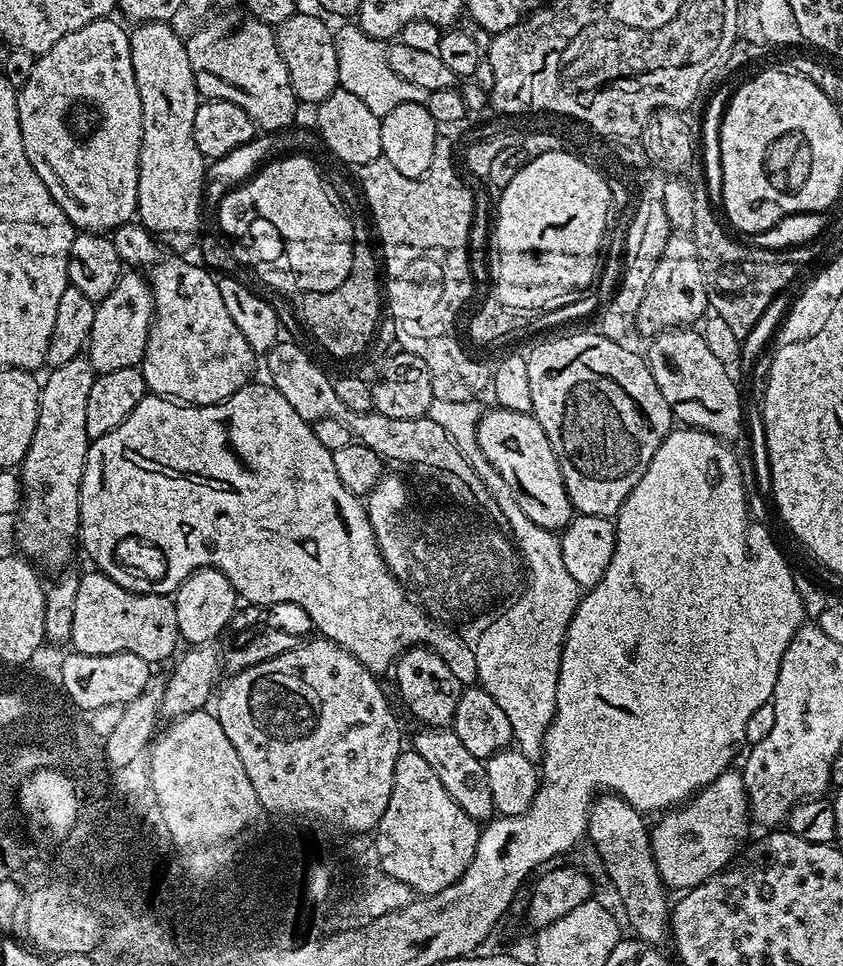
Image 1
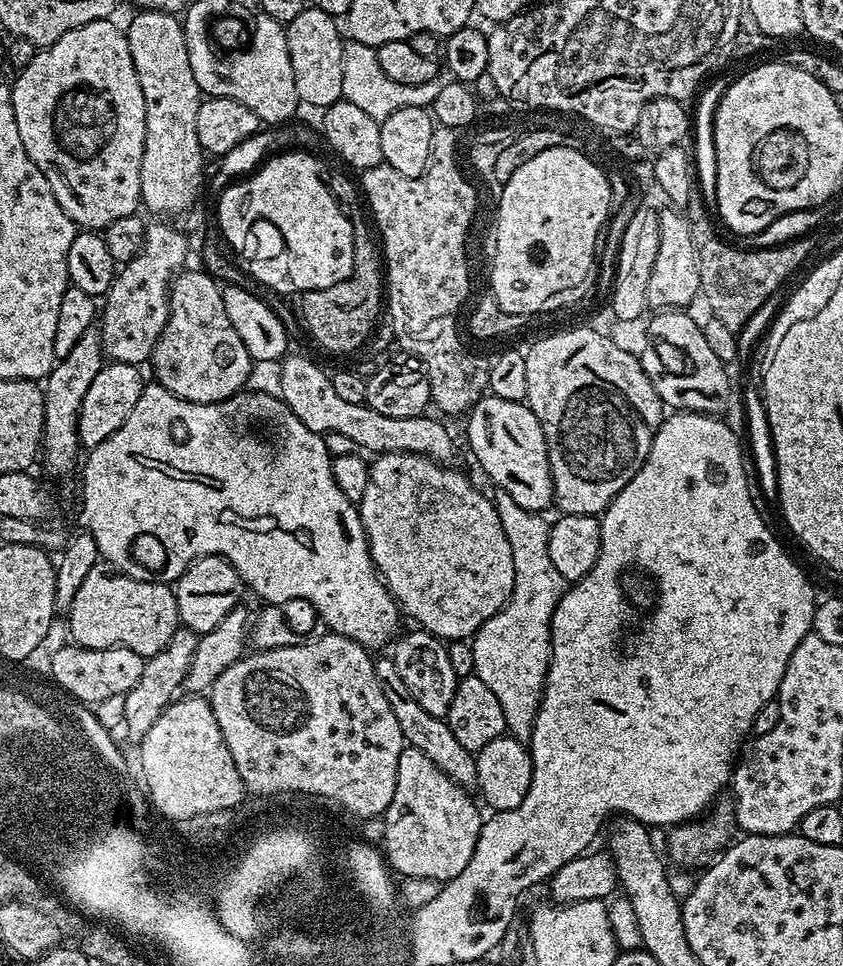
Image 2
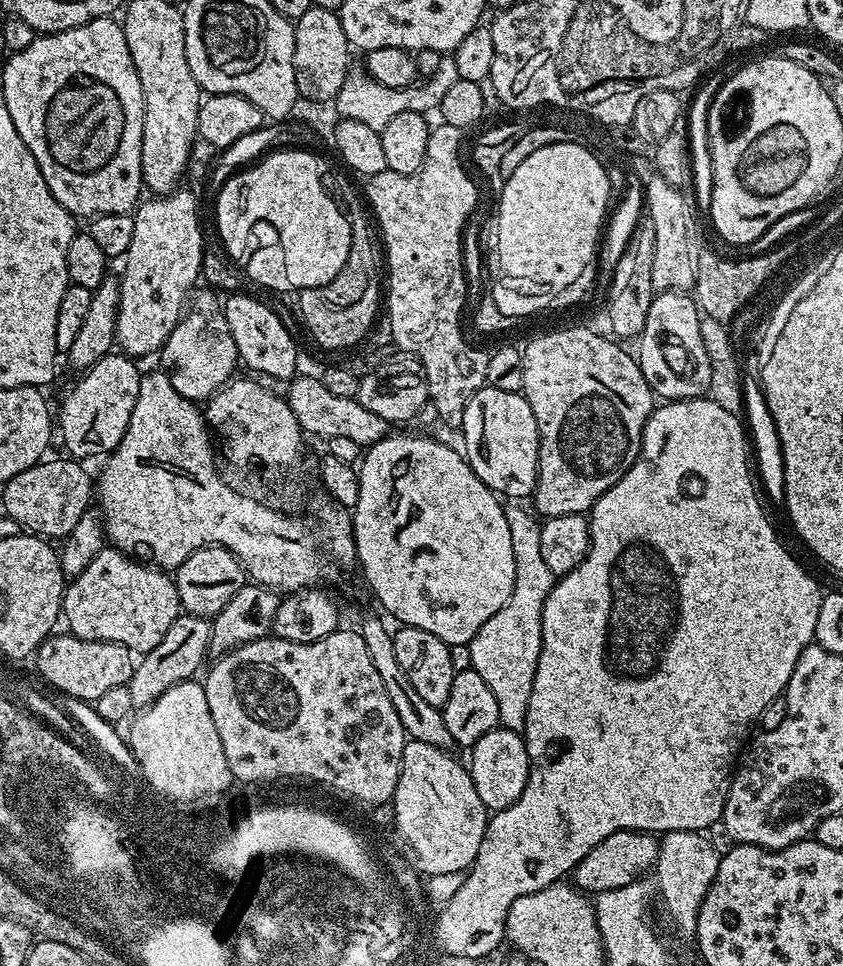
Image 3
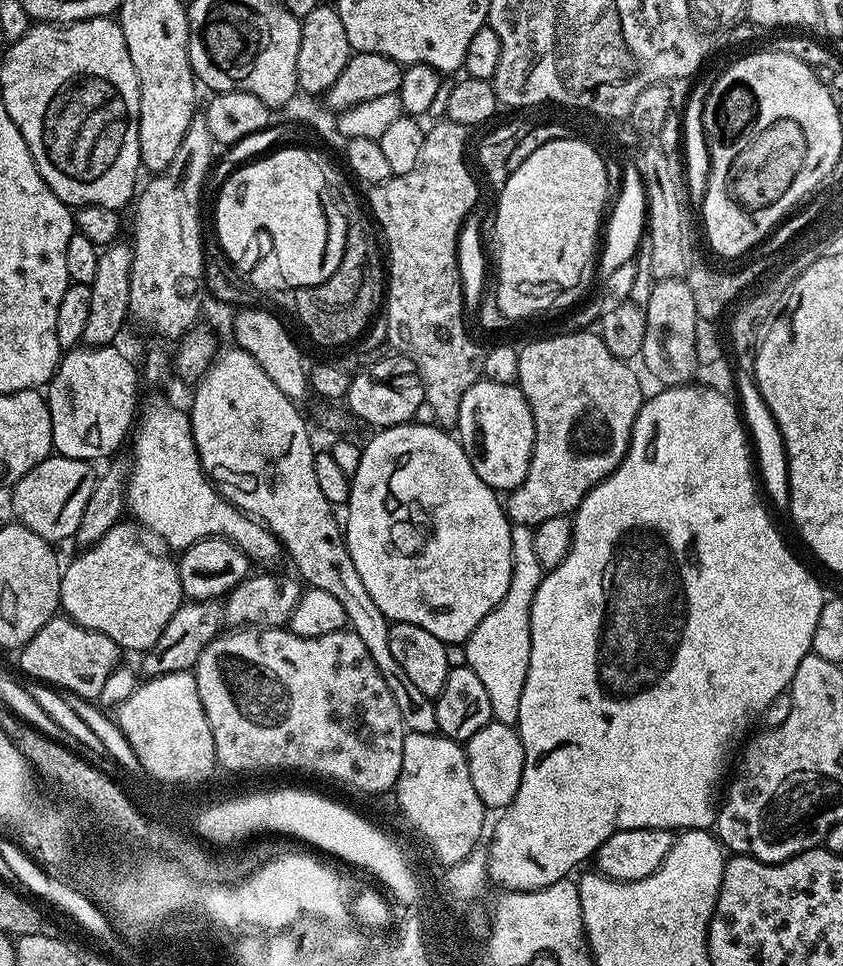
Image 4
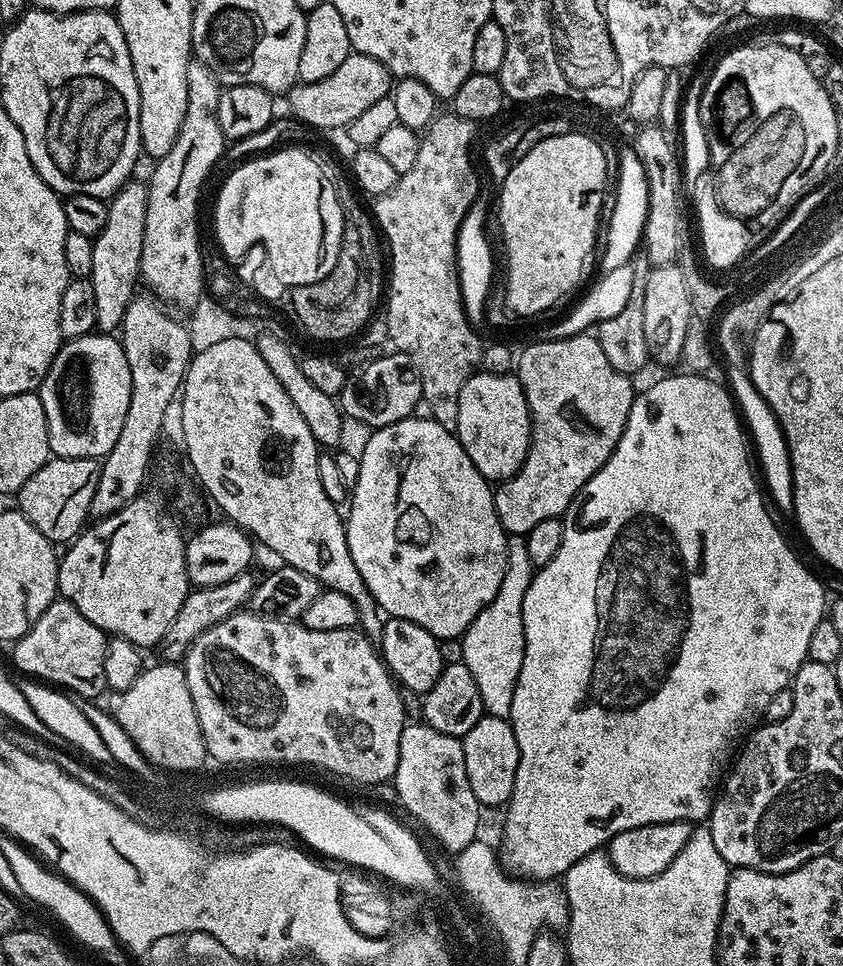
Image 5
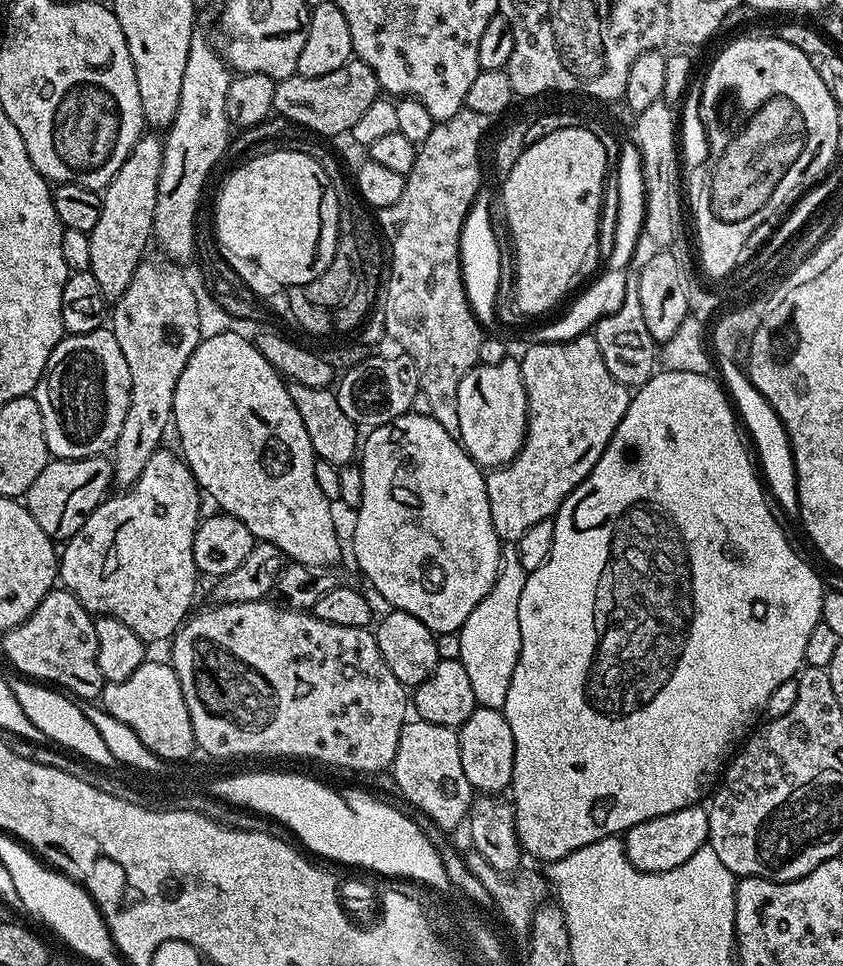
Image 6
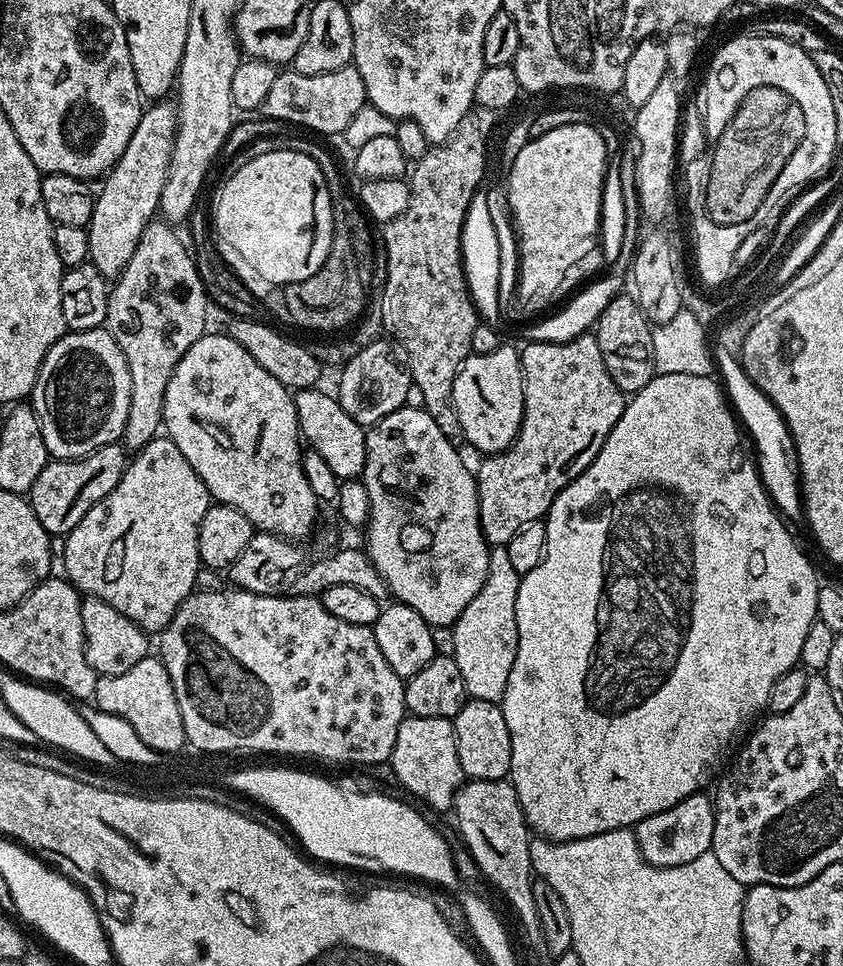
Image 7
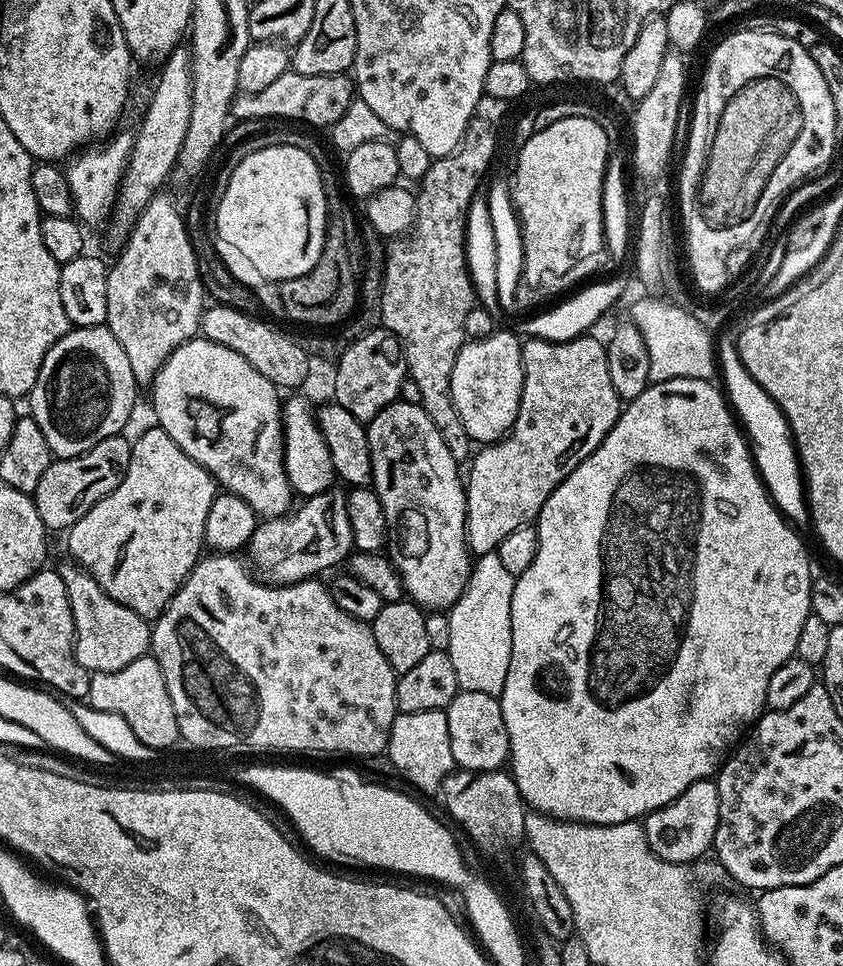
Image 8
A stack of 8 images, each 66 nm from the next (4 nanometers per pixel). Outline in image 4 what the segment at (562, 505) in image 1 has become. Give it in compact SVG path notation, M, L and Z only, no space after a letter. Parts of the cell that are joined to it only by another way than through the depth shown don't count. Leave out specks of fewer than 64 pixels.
M483 378L474 382L474 386L470 390L466 390L466 394L462 398L456 428L458 429L458 439L463 444L474 470L478 470L478 478L482 478L482 482L486 482L486 486L507 494L524 481L530 466L536 427L532 413L528 411L528 400L525 396L520 395L519 387L502 382L490 382Z

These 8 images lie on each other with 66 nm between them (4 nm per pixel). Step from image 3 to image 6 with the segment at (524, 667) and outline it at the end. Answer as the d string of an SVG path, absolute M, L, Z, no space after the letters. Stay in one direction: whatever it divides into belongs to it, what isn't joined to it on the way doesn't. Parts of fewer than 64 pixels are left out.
M505 543L500 549L500 569L490 594L474 606L470 618L466 618L460 627L460 661L466 666L474 698L481 708L503 709L506 702L506 690L510 690L510 678L514 678L514 666L518 666L522 646L518 630L518 598L522 598L522 586L526 586L528 573L518 559L515 543Z

